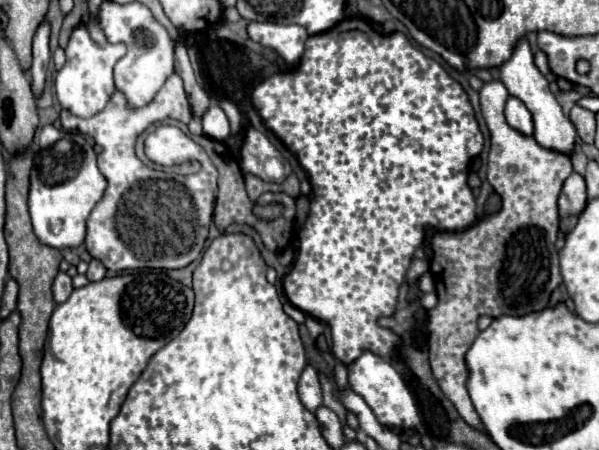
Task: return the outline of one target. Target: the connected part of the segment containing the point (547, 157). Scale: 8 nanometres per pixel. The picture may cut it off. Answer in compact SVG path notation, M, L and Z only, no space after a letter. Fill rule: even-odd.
M500 81L486 83L480 91L482 115L492 141L488 183L500 195L502 209L460 233L436 231L432 235L430 273L436 279L438 305L430 309L424 319L430 333L432 373L462 419L480 431L484 431L484 427L466 391L468 369L464 363L464 355L476 339L476 319L480 315L524 315L528 309L540 311L548 305L550 291L562 283L558 251L554 247L558 237L556 201L562 183L572 173L568 155L540 147L534 137L524 137L506 123L504 95L508 95L508 89Z

